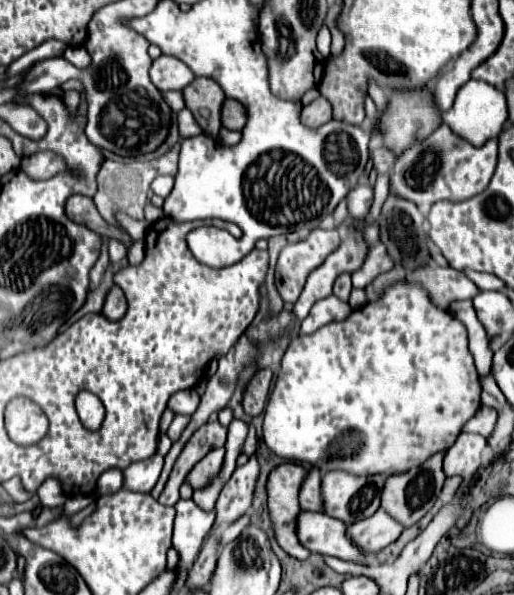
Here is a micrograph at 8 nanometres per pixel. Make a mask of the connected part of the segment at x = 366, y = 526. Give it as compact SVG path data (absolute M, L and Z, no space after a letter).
M378 509L372 517L350 525L350 537L354 537L360 547L366 547L366 551L374 553L394 543L402 535L402 531L404 525L390 517L384 509Z

